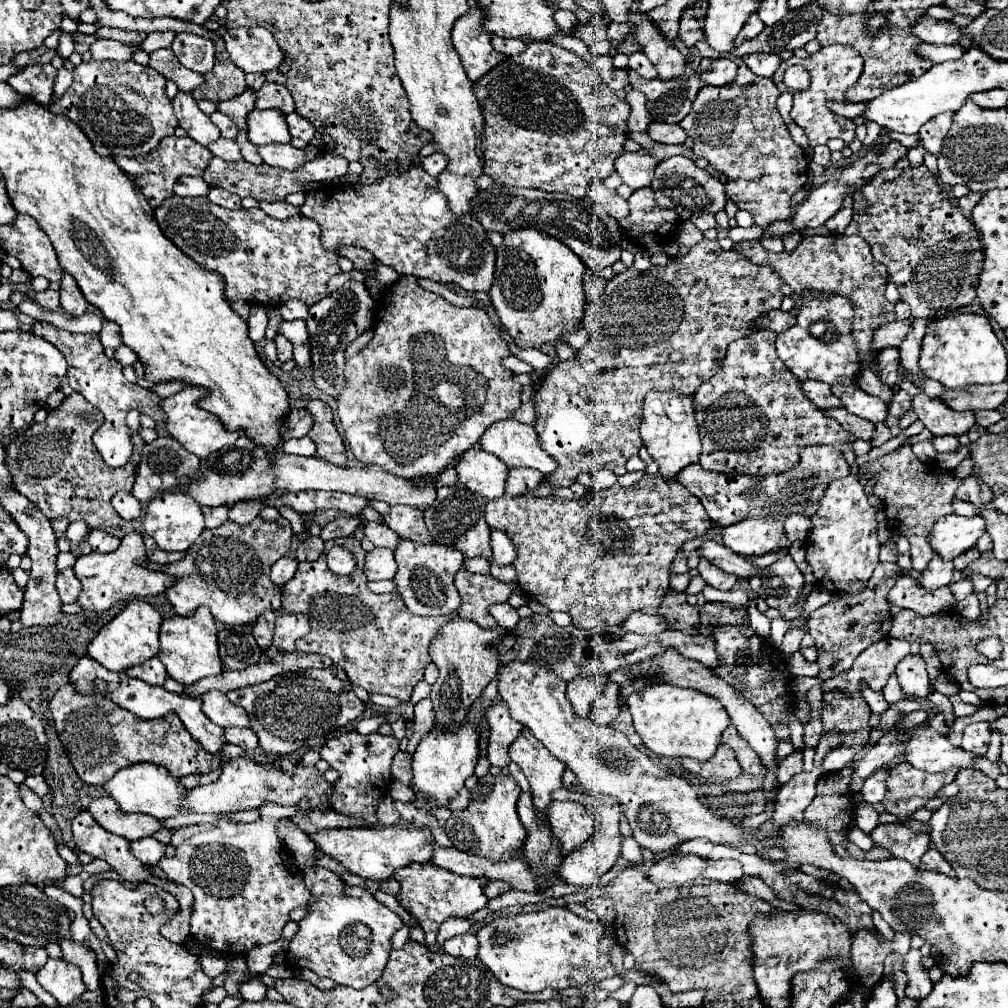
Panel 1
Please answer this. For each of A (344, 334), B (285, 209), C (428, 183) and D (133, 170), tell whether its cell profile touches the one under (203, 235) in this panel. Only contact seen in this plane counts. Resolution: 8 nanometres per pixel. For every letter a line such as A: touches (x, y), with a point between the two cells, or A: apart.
A: touches (320, 299)
B: touches (275, 217)
C: touches (320, 234)
D: touches (165, 201)

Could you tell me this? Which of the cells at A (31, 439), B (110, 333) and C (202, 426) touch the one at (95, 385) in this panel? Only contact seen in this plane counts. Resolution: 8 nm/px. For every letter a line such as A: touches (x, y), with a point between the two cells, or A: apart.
A: touches (96, 430)
B: touches (100, 341)
C: touches (162, 410)

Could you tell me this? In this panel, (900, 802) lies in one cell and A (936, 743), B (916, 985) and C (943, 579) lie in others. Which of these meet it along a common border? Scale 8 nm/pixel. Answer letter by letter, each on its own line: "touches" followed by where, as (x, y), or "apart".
A: touches (922, 769)
B: apart
C: apart

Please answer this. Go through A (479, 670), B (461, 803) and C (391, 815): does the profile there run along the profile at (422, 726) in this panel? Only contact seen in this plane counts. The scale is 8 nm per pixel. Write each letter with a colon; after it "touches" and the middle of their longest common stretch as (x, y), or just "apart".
A: touches (433, 713)
B: apart
C: apart

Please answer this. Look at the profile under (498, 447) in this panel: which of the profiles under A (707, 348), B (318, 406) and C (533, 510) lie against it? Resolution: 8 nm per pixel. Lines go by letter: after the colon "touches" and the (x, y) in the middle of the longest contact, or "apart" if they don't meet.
A: touches (546, 451)
B: apart
C: apart

